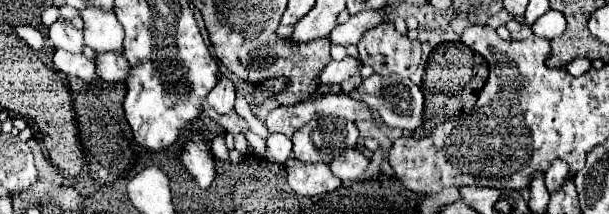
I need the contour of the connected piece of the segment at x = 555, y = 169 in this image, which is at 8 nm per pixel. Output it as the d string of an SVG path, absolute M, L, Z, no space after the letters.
M561 160L553 162L553 164L549 166L549 170L545 172L547 190L549 190L549 192L555 192L555 190L565 182L565 178L569 178L569 176L573 176L573 172L569 170L567 162L561 162Z

